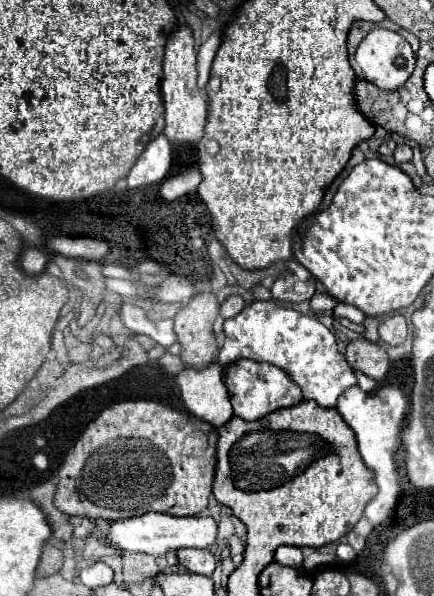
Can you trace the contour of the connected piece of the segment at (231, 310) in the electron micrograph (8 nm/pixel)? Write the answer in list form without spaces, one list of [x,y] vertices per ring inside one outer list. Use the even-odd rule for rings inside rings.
[[[231,295],[231,297],[227,297],[227,299],[221,303],[221,315],[223,315],[225,319],[227,319],[227,317],[235,317],[237,313],[243,311],[243,307],[245,307],[243,297]]]

